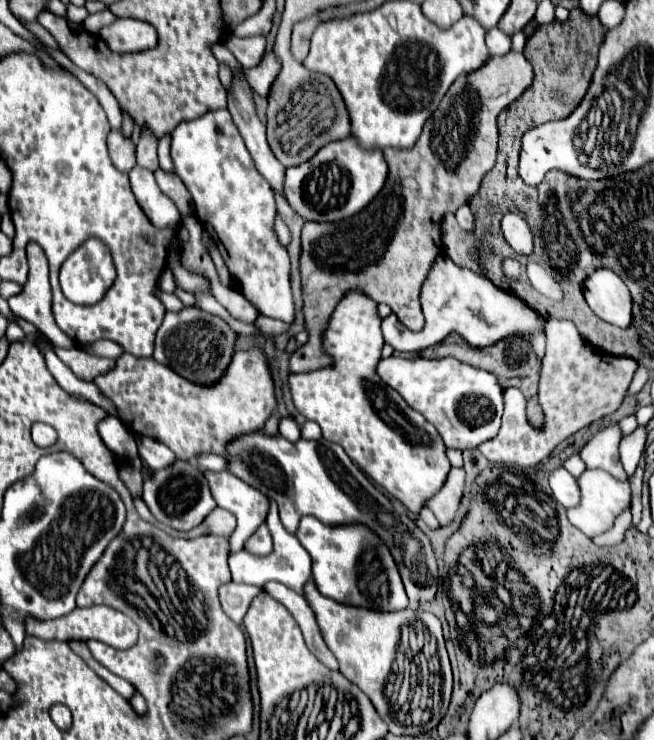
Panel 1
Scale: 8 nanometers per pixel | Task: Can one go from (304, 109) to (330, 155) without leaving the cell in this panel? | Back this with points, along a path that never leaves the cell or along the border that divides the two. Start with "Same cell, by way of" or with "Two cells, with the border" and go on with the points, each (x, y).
Two cells, with the border (287, 168), (306, 163), (306, 161), (314, 158), (314, 155), (317, 155), (318, 151), (322, 150), (322, 147), (334, 141)

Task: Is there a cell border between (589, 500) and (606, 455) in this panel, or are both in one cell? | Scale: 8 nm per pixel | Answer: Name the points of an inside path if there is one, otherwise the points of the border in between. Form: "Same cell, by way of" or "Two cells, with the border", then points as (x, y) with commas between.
Two cells, with the border (587, 470), (604, 470), (610, 473), (610, 475), (613, 475), (616, 479), (622, 481), (628, 480)

